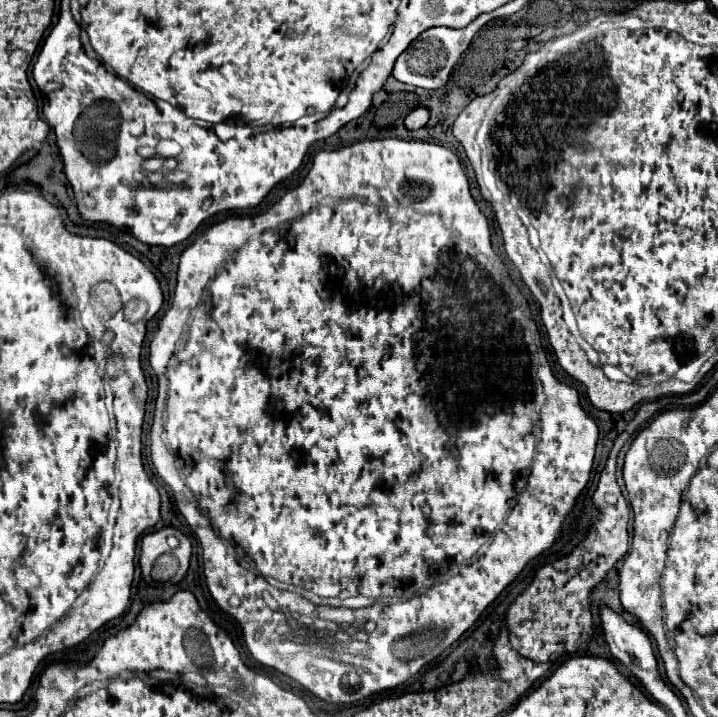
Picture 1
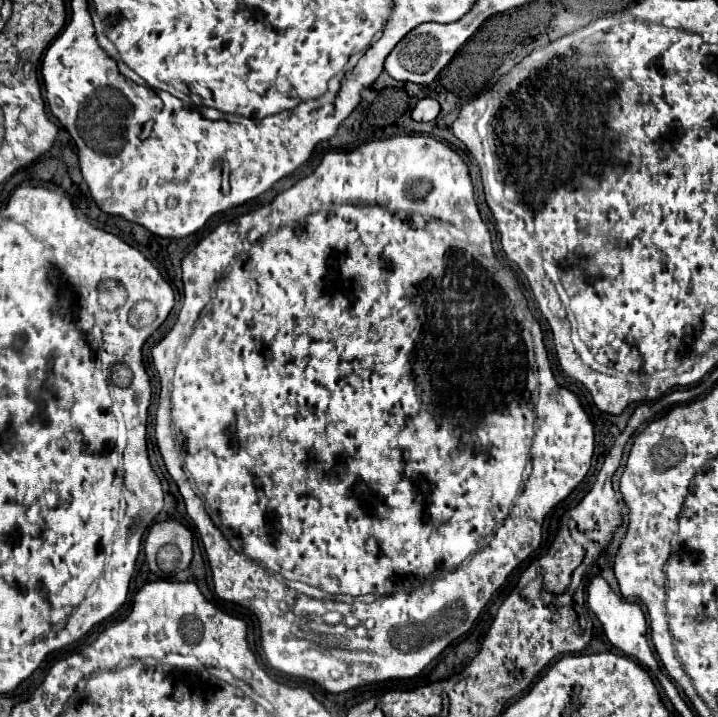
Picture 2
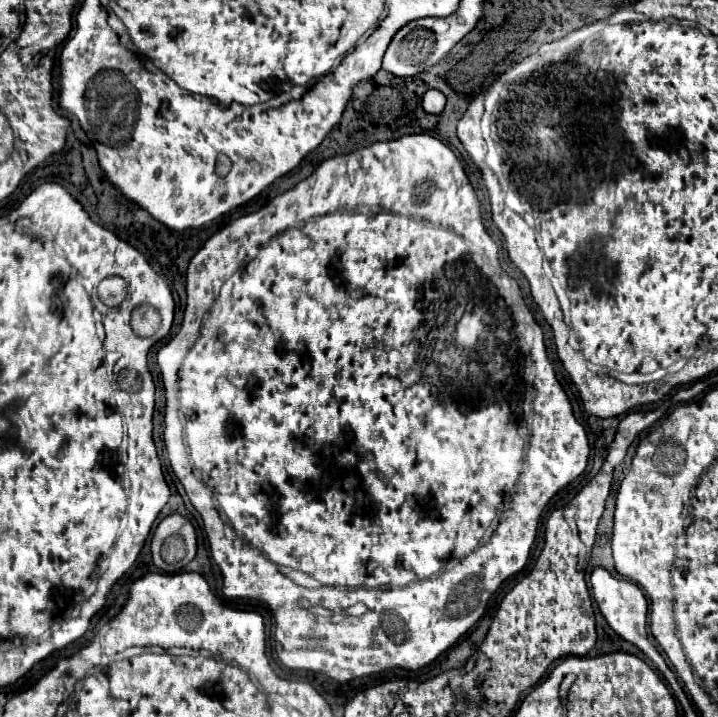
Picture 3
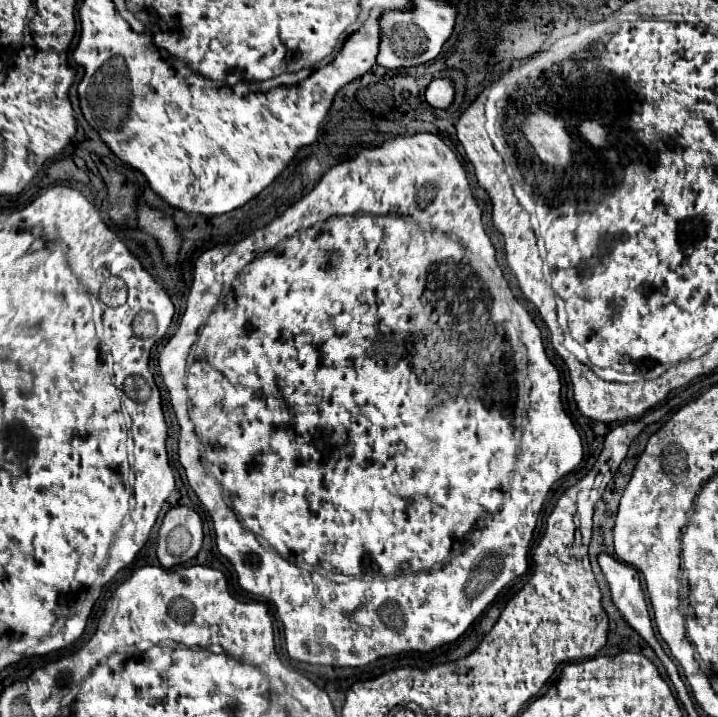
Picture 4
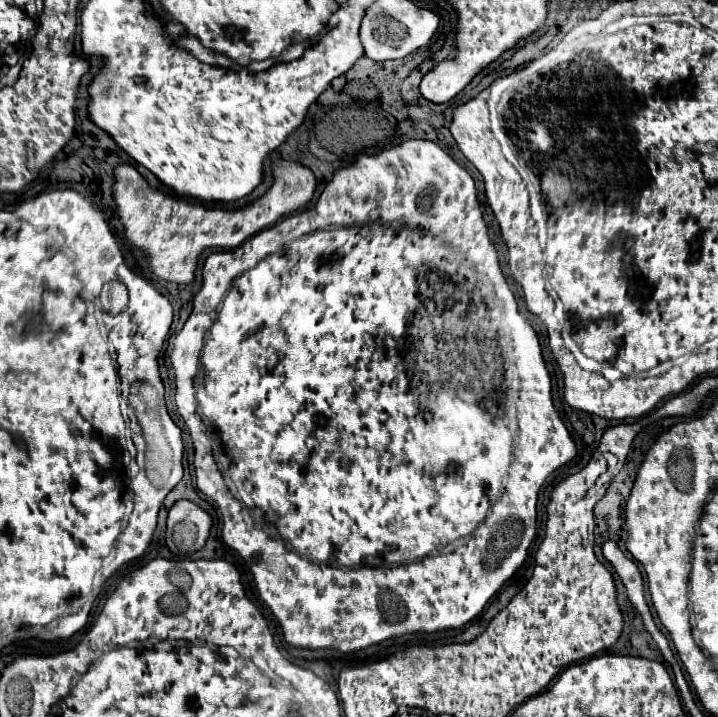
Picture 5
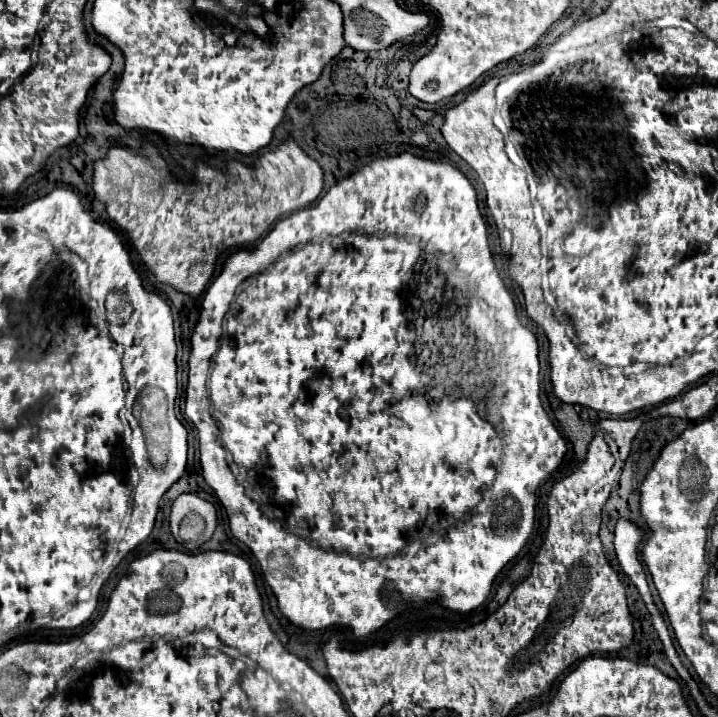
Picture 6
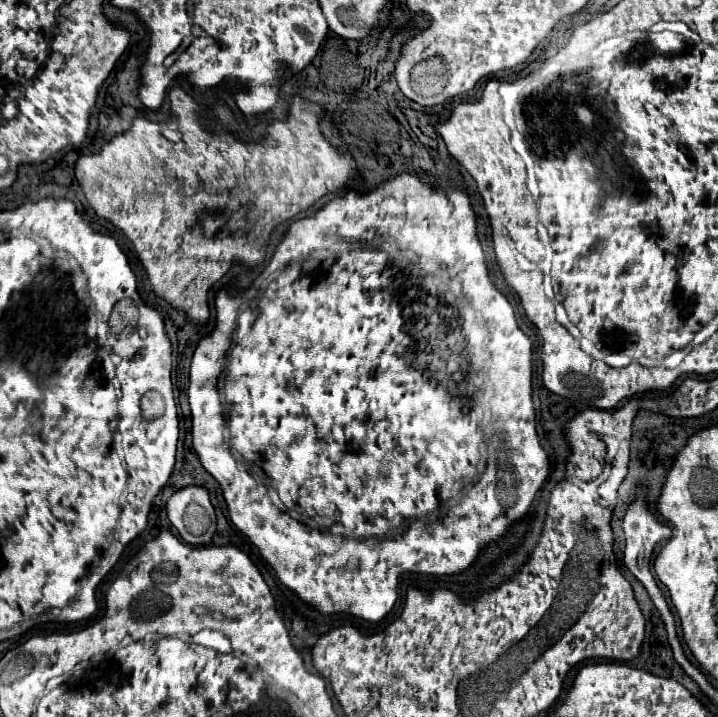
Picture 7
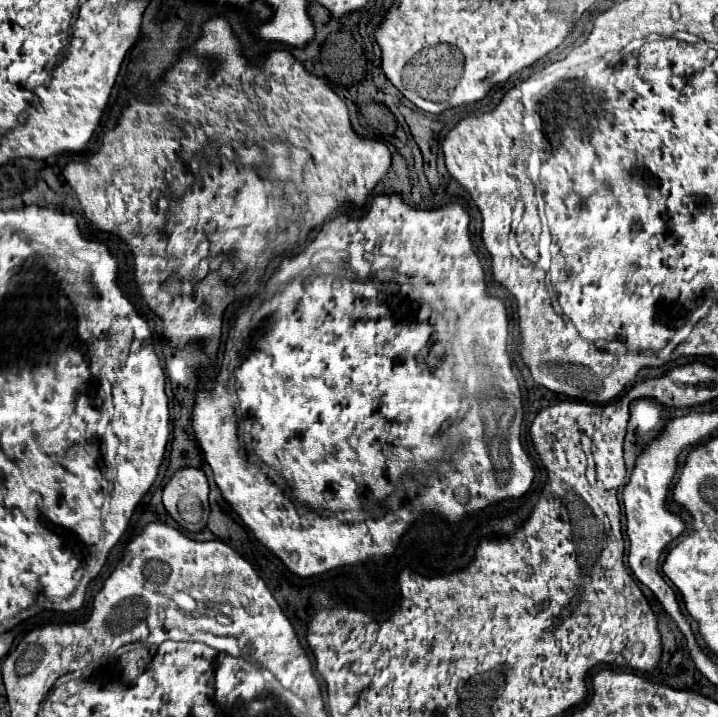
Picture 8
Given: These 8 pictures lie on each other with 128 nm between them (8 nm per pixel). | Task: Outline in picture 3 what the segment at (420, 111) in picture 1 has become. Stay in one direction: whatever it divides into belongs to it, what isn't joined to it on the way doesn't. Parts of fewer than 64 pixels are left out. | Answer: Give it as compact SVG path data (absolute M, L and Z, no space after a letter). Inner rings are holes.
M428 90L422 98L422 106L428 114L440 114L446 106L446 96L440 92L440 90Z

